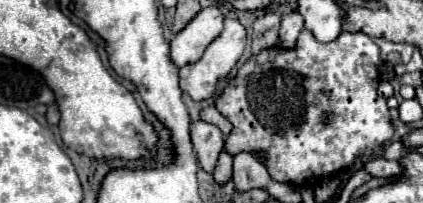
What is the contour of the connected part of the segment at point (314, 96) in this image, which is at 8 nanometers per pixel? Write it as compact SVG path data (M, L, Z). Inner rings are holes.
M302 29L294 49L264 49L264 53L248 59L238 69L236 77L230 79L224 93L216 99L216 109L234 125L232 135L224 143L226 151L236 155L262 149L272 179L296 187L312 183L312 177L328 177L350 167L356 157L372 155L390 143L394 135L386 99L376 91L380 63L380 47L368 35L352 35L346 31L330 43L320 43L312 33Z

